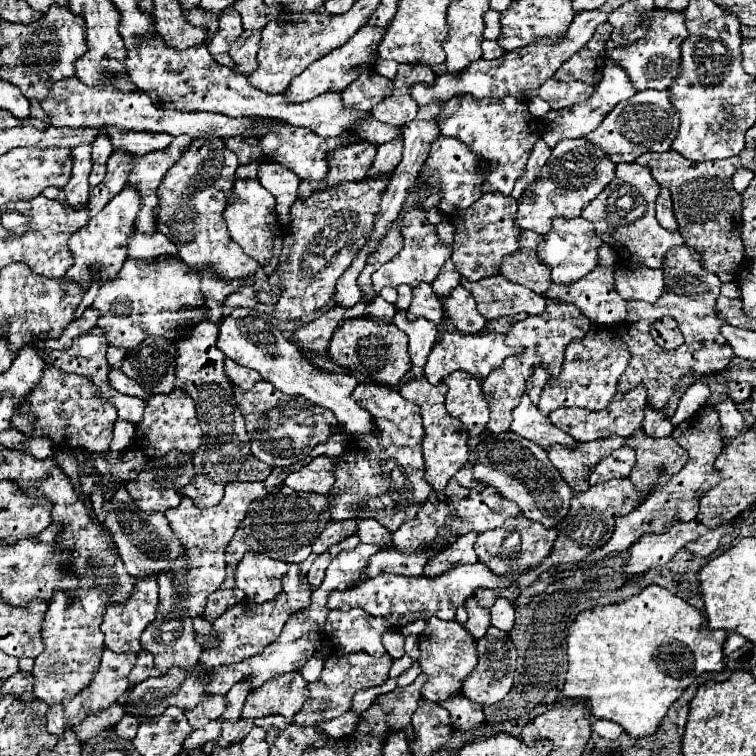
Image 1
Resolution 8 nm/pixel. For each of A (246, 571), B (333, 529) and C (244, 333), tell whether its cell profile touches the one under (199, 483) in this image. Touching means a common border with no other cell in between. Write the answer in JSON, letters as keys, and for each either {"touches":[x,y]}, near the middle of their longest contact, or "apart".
{"A":"apart","B":"apart","C":{"touches":[217,344]}}

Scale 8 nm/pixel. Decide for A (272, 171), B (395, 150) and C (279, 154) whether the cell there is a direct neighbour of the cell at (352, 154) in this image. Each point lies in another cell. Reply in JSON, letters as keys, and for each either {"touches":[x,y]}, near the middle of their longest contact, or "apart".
{"A":{"touches":[296,189]},"B":{"touches":[371,162]},"C":{"touches":[327,165]}}

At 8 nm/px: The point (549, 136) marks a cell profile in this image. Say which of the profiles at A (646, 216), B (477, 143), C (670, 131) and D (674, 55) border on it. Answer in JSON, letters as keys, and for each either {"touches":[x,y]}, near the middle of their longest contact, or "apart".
{"A":"apart","B":{"touches":[538,128]},"C":{"touches":[608,113]},"D":{"touches":[623,71]}}

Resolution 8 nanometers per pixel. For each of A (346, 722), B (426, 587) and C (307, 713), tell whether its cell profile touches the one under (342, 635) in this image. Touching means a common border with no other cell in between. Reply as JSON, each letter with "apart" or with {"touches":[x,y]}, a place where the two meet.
{"A":"apart","B":{"touches":[366,612]},"C":{"touches":[359,651]}}

